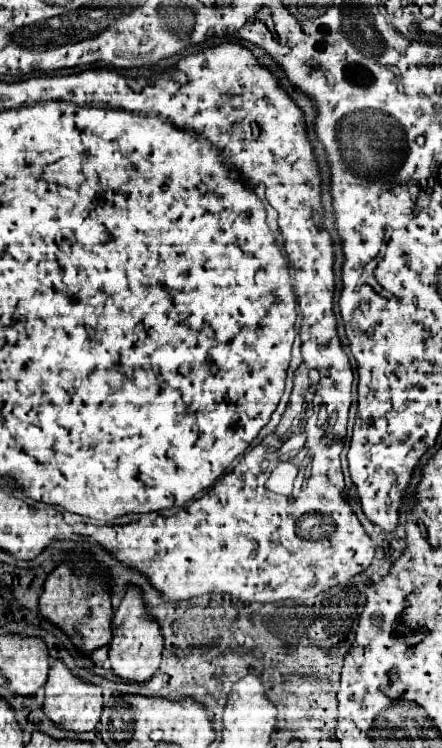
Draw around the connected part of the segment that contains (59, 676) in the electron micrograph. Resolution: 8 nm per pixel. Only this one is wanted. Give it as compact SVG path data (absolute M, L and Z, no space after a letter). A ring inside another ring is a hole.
M53 660L53 666L49 670L49 678L45 684L45 704L43 710L49 720L53 720L57 726L75 730L75 732L87 732L95 730L99 716L103 712L103 688L91 682L85 682L83 678L75 676L63 660Z

